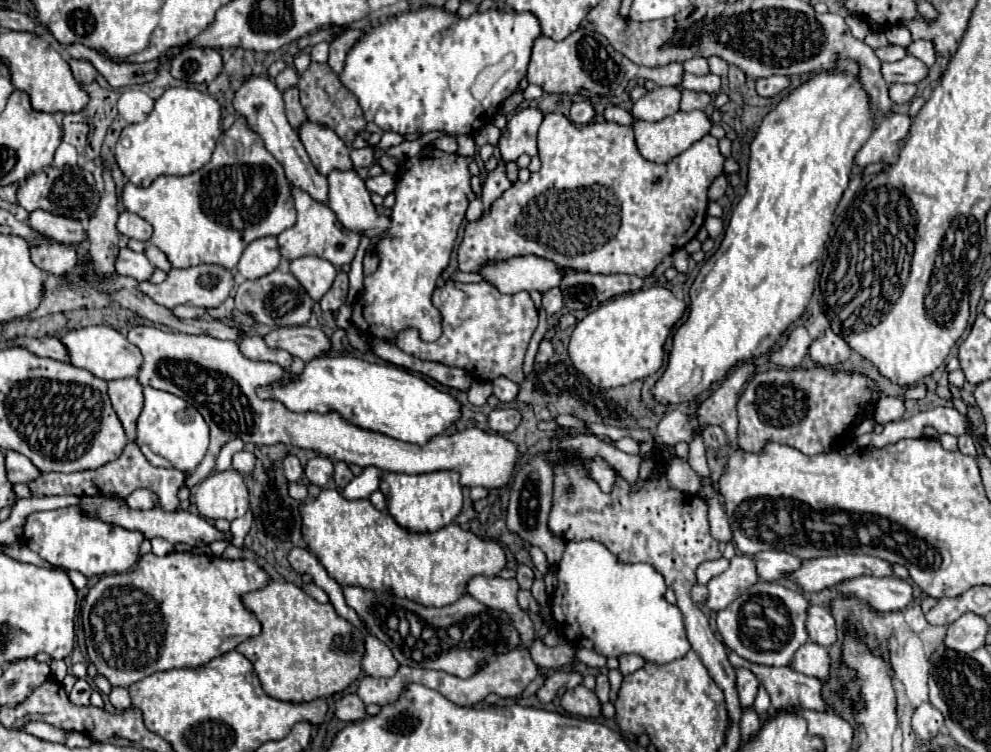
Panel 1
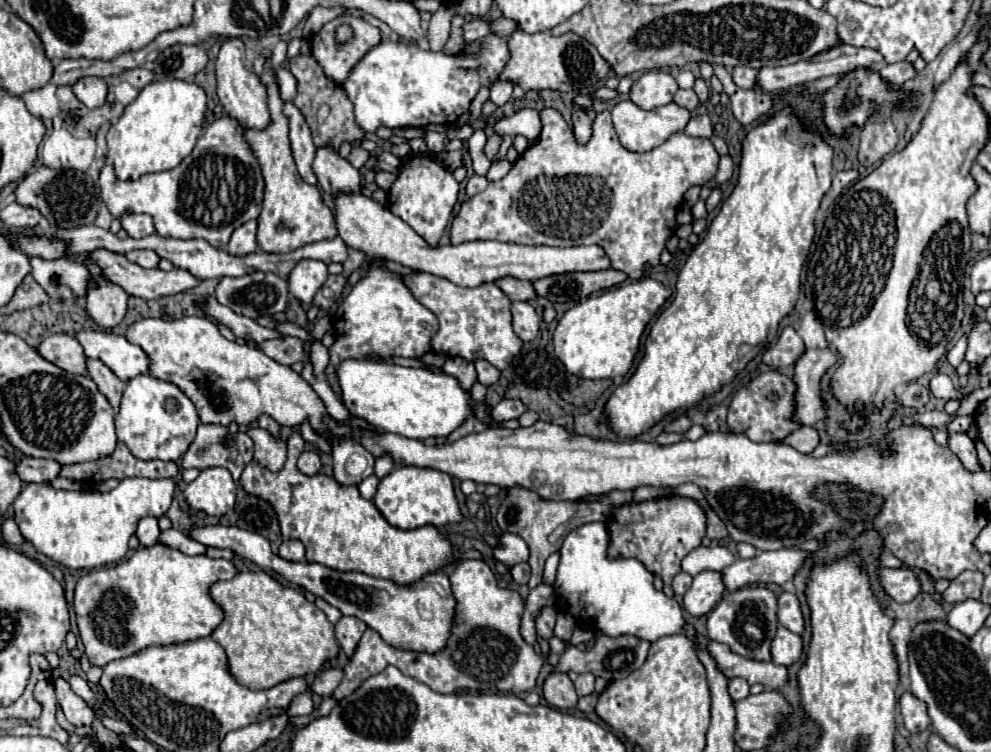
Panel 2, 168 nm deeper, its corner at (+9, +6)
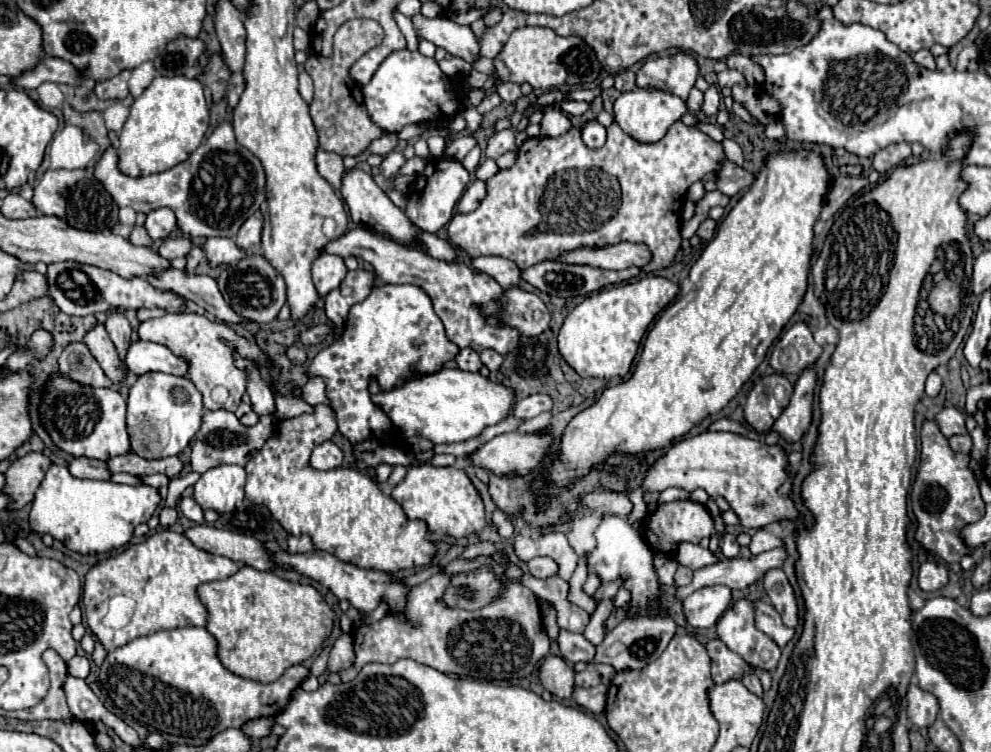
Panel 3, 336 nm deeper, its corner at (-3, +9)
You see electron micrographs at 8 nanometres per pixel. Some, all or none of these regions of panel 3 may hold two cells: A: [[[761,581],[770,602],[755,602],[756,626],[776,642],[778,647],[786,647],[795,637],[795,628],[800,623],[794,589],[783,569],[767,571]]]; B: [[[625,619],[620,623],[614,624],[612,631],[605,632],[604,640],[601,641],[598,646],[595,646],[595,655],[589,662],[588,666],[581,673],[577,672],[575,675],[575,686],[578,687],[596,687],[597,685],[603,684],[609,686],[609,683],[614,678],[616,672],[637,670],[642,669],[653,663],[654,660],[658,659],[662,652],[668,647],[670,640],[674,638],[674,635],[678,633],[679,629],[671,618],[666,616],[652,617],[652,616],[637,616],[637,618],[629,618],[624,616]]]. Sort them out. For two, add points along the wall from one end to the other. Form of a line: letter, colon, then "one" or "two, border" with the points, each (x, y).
A: two, border (770, 601), (781, 620), (786, 625), (794, 628)
B: two, border (589, 664), (605, 663), (617, 671)

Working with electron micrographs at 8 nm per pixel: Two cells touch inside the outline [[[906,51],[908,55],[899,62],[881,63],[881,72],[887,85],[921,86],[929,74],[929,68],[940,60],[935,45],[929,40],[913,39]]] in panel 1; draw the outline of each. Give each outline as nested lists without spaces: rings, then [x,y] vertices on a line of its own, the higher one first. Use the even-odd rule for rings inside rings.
[[[913,39],[913,41],[907,46],[907,53],[910,56],[919,58],[927,66],[933,66],[936,61],[940,60],[937,57],[937,51],[935,51],[935,45],[929,40]]]
[[[910,55],[899,62],[881,63],[881,72],[887,85],[915,84],[921,86],[929,74],[929,68],[930,66],[919,58]]]

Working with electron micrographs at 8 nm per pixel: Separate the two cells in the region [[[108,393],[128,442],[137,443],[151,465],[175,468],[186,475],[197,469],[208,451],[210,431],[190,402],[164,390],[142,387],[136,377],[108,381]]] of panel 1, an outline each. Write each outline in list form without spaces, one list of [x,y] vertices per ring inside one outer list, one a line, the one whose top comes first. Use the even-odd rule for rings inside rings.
[[[136,377],[122,378],[108,381],[108,393],[128,442],[136,443],[137,419],[144,405],[143,387]]]
[[[151,386],[143,387],[144,405],[137,419],[137,446],[151,465],[175,468],[186,475],[197,469],[210,443],[210,431],[205,419],[190,402]]]

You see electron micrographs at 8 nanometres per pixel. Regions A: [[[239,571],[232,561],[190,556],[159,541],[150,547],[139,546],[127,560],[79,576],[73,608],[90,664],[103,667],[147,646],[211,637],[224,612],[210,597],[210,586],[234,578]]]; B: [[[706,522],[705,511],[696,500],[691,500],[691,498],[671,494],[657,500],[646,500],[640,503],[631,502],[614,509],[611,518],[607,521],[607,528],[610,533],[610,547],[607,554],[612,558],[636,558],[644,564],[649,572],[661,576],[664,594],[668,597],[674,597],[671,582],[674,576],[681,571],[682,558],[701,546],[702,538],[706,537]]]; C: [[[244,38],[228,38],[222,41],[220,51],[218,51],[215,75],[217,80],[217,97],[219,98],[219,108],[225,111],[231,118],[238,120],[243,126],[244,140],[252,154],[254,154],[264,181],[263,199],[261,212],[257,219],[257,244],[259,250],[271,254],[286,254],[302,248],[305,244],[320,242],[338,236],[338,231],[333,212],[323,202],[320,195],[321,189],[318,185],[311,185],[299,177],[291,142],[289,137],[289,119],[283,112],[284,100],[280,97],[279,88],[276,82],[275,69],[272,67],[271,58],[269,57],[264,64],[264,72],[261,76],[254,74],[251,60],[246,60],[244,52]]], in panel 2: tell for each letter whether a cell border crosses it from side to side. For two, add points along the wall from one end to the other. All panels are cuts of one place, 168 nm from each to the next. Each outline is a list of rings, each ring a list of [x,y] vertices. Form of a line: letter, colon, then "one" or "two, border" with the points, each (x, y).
A: one
B: one
C: two, border (259, 76), (259, 79), (265, 86), (269, 120), (260, 128), (243, 128)

